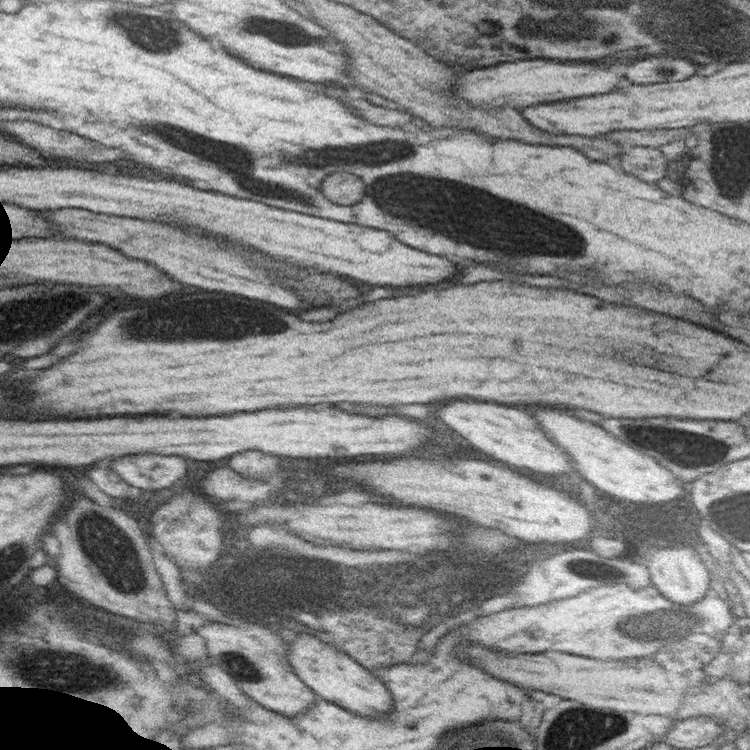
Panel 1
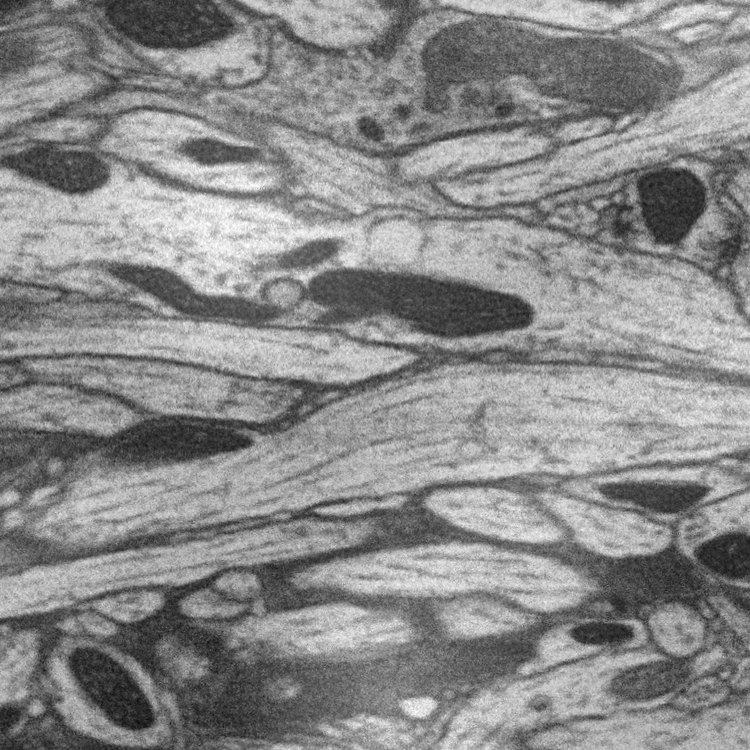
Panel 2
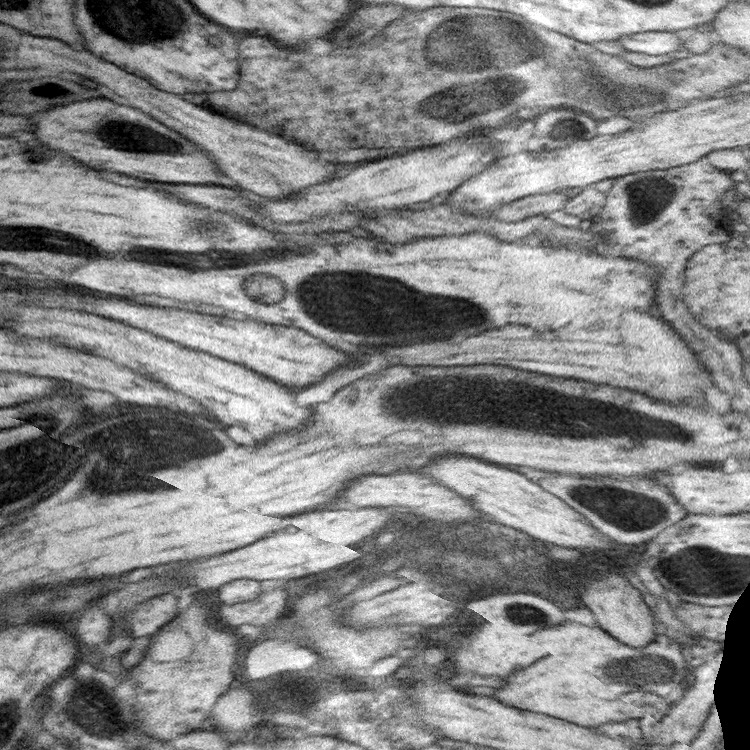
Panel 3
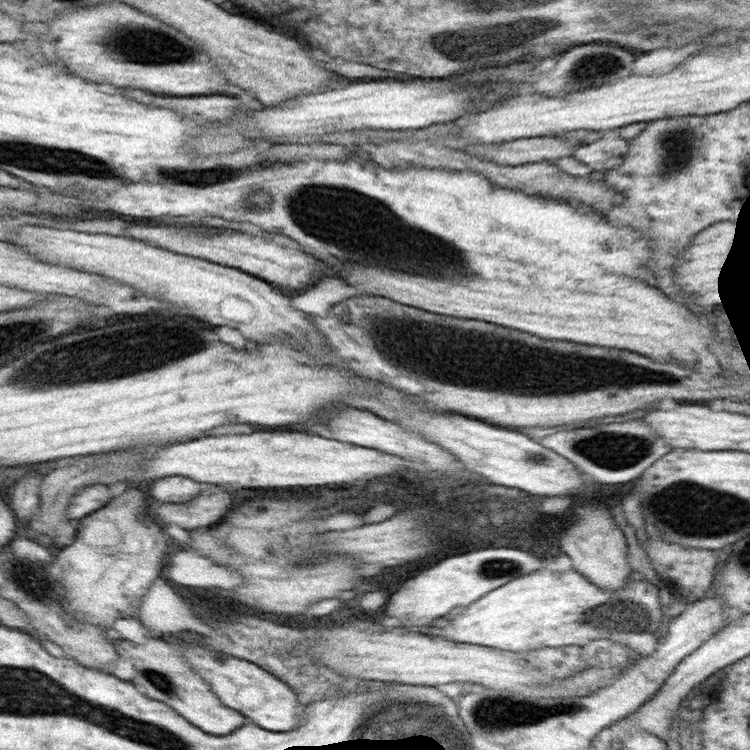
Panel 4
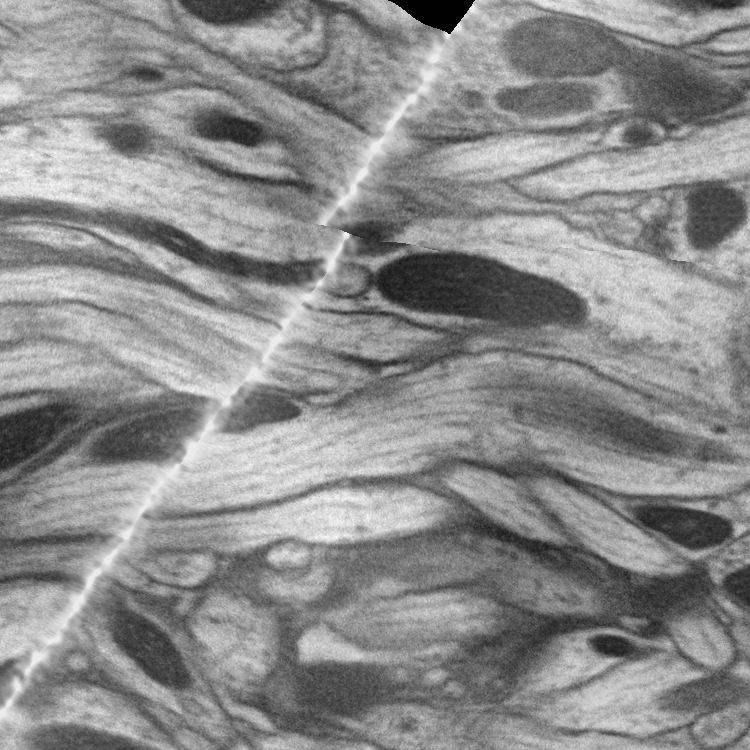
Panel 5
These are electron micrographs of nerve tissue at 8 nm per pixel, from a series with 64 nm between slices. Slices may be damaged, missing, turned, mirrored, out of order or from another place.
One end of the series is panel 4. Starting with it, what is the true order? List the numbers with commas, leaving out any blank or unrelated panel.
4, 3, 5, 1, 2

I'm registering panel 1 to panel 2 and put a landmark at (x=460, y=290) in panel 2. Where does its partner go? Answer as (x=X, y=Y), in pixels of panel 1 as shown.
(x=518, y=212)

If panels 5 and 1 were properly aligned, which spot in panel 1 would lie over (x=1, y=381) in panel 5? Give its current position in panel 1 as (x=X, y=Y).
(x=12, y=269)

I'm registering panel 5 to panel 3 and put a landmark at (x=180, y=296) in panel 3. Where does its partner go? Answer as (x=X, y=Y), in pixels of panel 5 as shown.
(x=260, y=308)

